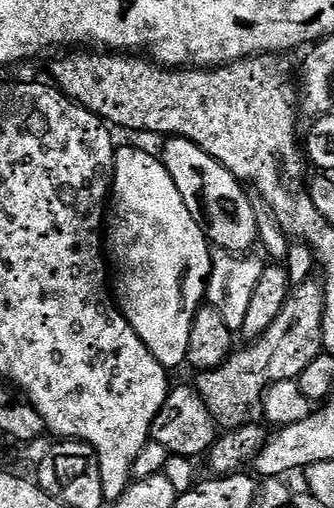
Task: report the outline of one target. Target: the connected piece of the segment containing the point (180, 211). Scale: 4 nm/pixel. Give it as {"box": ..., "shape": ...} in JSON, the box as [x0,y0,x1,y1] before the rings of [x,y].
{"box":[105,147,212,370],"shape":[[[120,147],[115,154],[115,178],[109,193],[109,215],[105,220],[105,256],[109,261],[113,296],[137,338],[145,342],[153,358],[168,370],[174,370],[178,364],[187,364],[189,326],[193,326],[197,310],[205,303],[212,251],[207,235],[193,214],[189,214],[189,206],[185,206],[185,198],[181,198],[181,190],[177,190],[173,178],[169,178],[169,170],[162,159],[139,148]]]}

